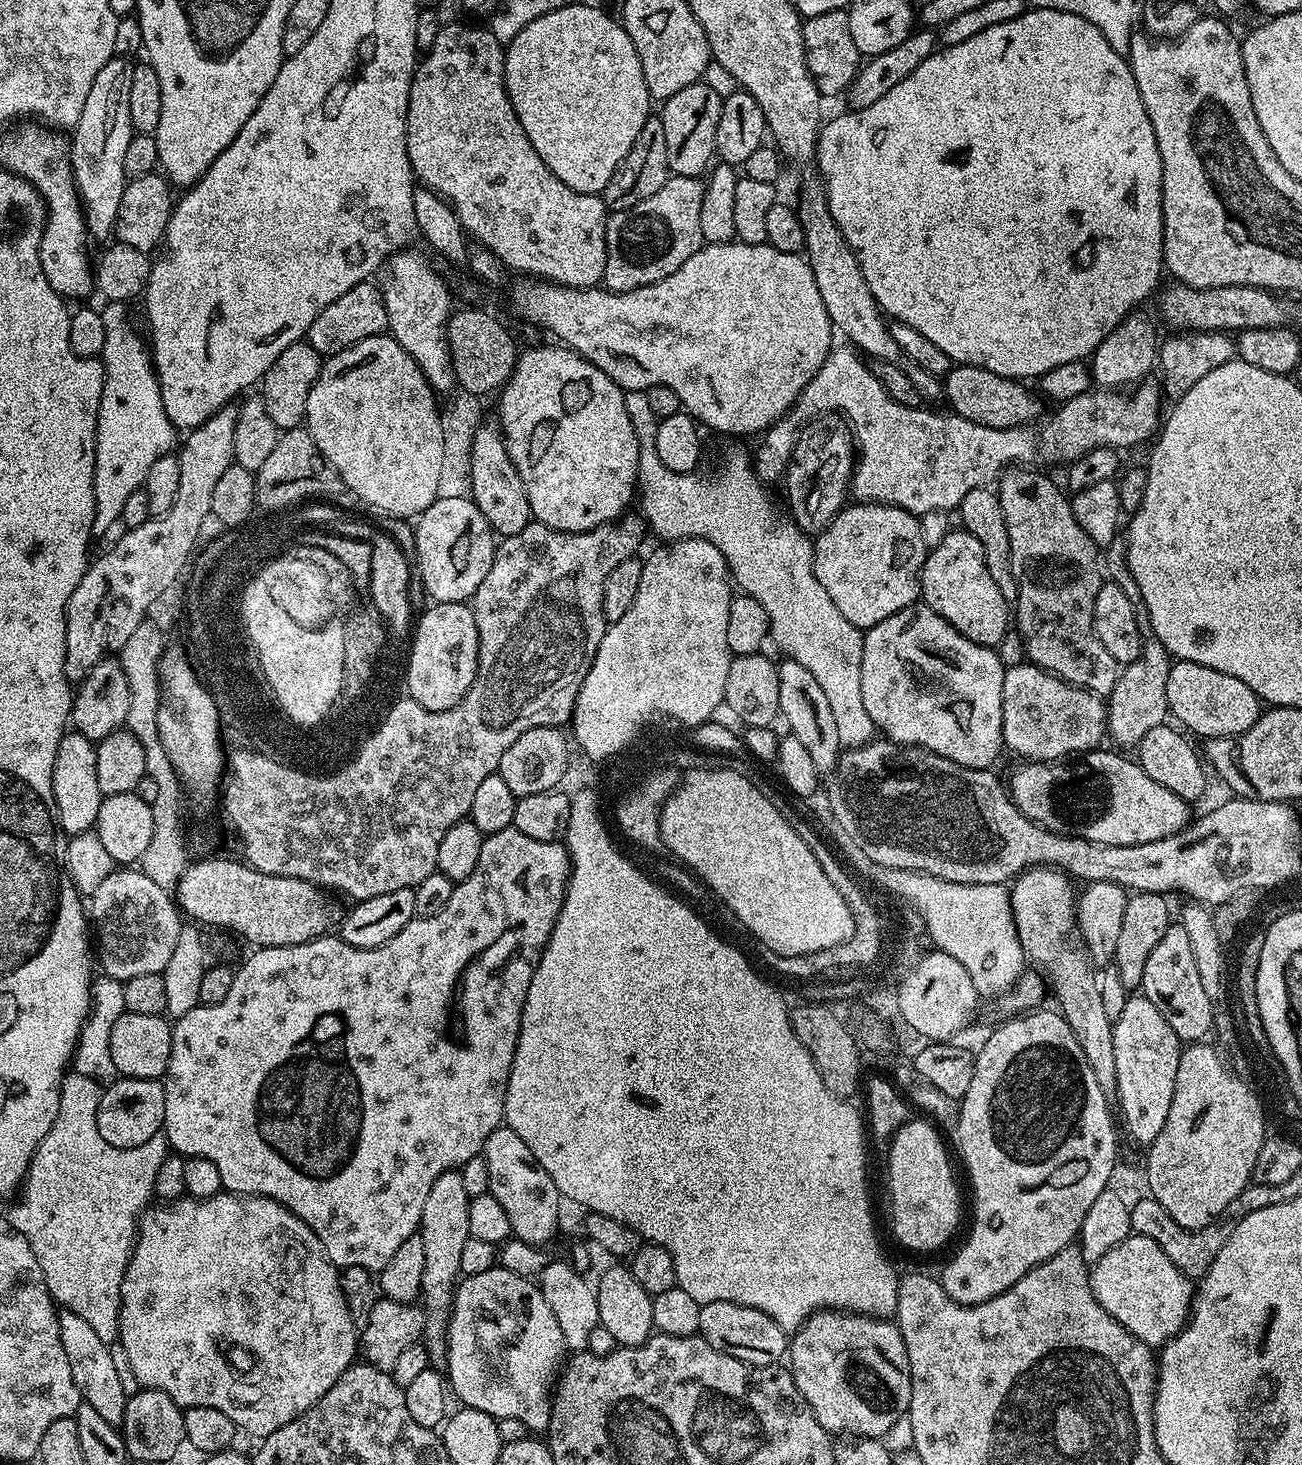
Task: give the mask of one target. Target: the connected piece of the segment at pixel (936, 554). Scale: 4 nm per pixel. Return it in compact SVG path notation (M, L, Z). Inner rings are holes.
M963 530L948 532L936 545L931 545L920 571L920 596L939 616L946 618L970 642L996 648L1010 628L1010 601L1002 598L998 582L986 570L982 542Z

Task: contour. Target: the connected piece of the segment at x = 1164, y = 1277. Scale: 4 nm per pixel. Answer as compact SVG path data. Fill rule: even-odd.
M1133 1234L1126 1242L1118 1242L1114 1250L1091 1265L1090 1279L1092 1293L1102 1310L1153 1350L1173 1340L1188 1323L1194 1295L1193 1277L1182 1274L1154 1238Z

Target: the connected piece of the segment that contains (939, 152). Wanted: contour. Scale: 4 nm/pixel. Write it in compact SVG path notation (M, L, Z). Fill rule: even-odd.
M1032 8L1026 10L1018 18L1010 22L1002 22L998 26L990 26L982 30L982 34L974 34L974 38L969 38L967 42L958 42L958 46L949 48L941 47L930 54L914 74L907 78L902 78L898 86L894 86L886 93L886 98L878 98L874 106L857 108L845 111L845 116L840 120L840 140L828 140L821 138L816 143L816 167L818 175L824 181L824 189L828 195L828 205L830 214L834 214L834 222L838 222L838 230L850 242L858 262L862 266L862 278L866 278L866 286L870 286L870 294L878 302L881 311L890 317L897 324L914 326L918 334L923 334L925 338L930 338L942 354L946 354L956 364L969 364L978 366L982 370L990 370L999 376L1005 376L1011 380L1021 382L1027 381L1027 376L1038 378L1046 374L1046 370L1054 370L1054 366L1063 366L1065 362L1075 360L1087 361L1095 352L1102 338L1114 330L1124 321L1128 315L1137 311L1140 304L1156 288L1156 283L1160 280L1160 272L1165 271L1164 267L1164 227L1162 226L1162 158L1158 154L1158 142L1154 138L1154 126L1150 126L1150 118L1146 114L1146 106L1138 94L1138 86L1134 82L1132 65L1094 26L1094 22L1086 22L1086 18L1078 18L1078 14L1066 14L1062 10L1053 8Z

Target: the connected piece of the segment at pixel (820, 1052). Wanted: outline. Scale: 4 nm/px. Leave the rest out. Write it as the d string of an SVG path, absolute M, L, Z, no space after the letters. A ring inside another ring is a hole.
M800 1002L791 1009L792 1029L794 1034L806 1046L810 1058L814 1058L814 1066L818 1066L818 1074L822 1074L822 1082L826 1082L826 1090L835 1096L852 1098L856 1087L860 1084L860 1055L862 1049L850 1031L847 1030L842 1016L831 1003Z

